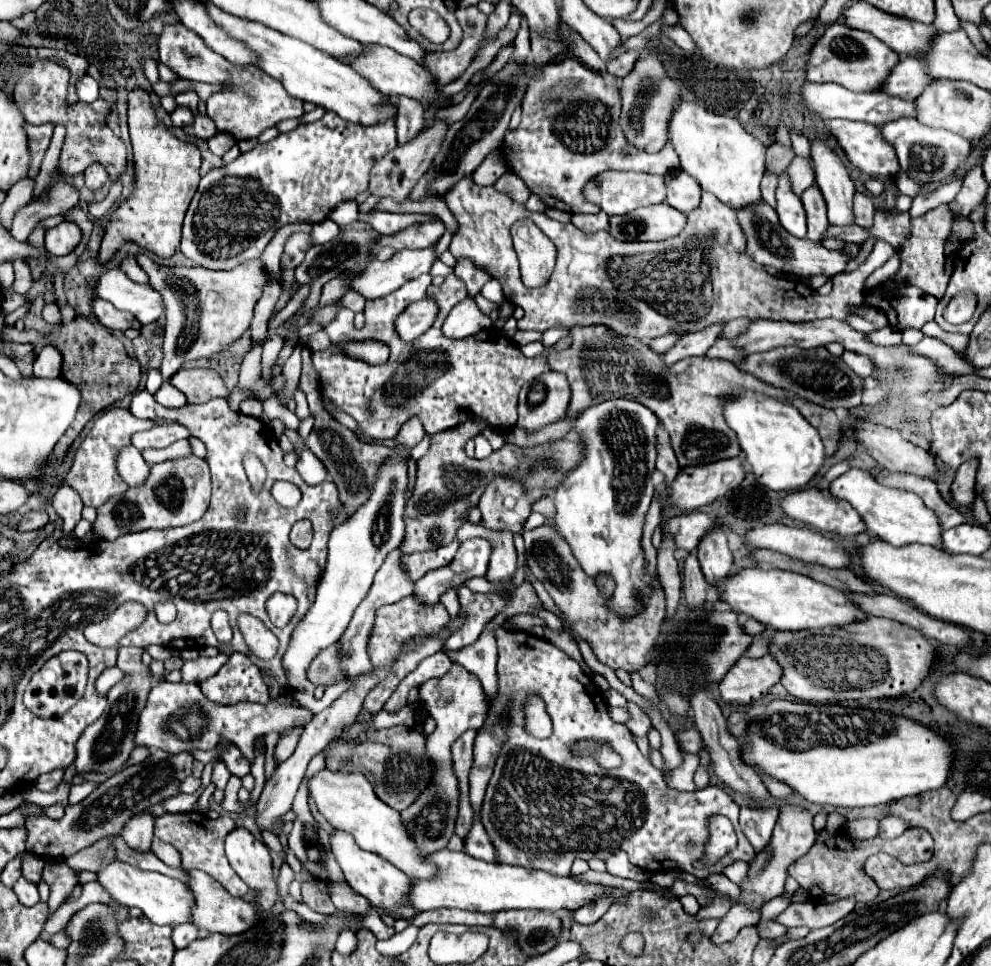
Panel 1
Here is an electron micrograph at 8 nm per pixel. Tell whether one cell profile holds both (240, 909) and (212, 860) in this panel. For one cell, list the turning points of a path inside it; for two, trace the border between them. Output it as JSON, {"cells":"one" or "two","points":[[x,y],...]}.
{"cells":"two","points":[[187,873],[191,872],[192,870],[206,871],[211,877],[213,877],[215,881],[218,881],[233,897],[243,899]]}

